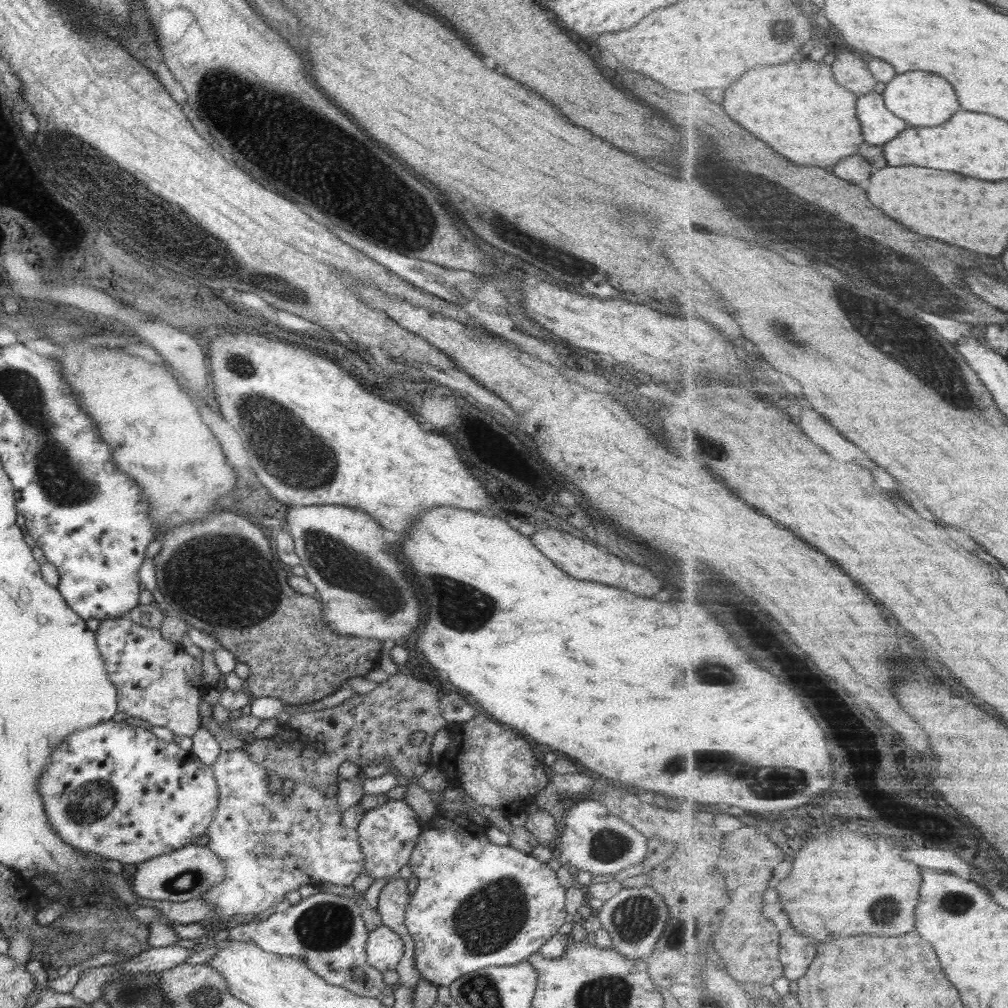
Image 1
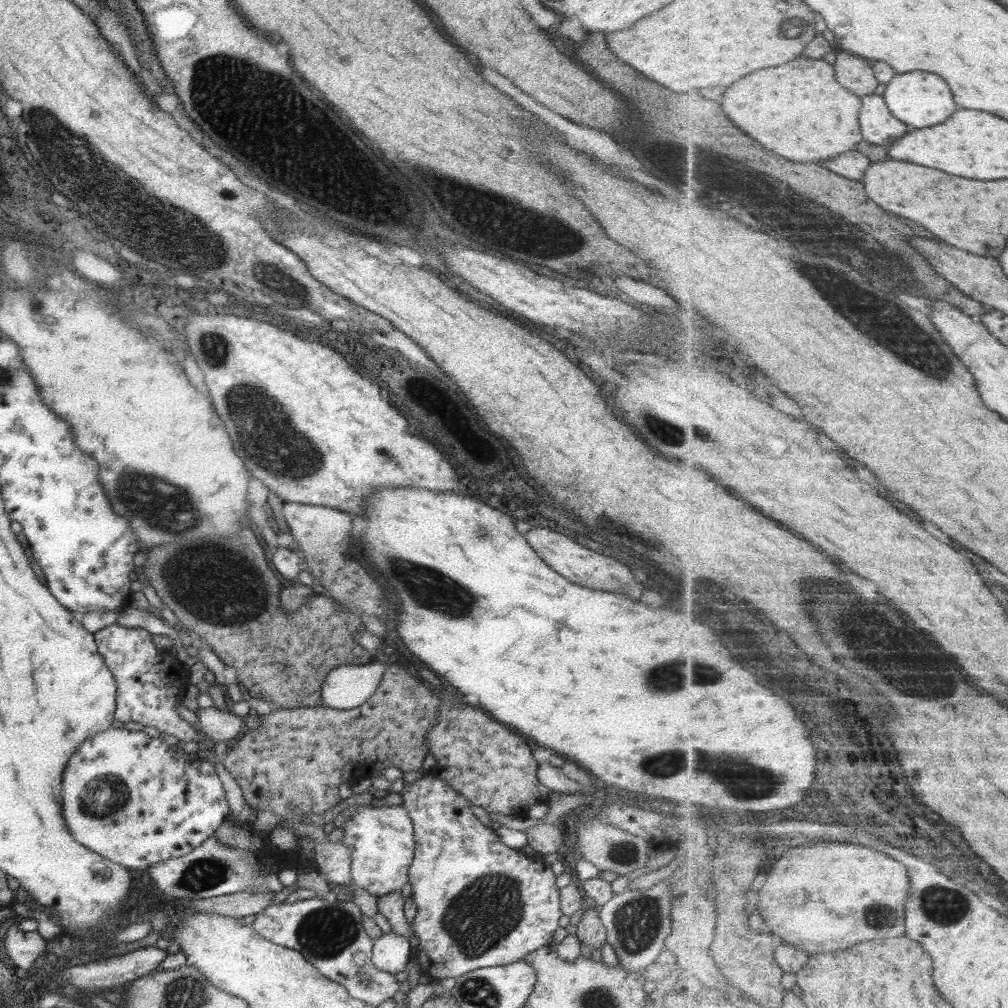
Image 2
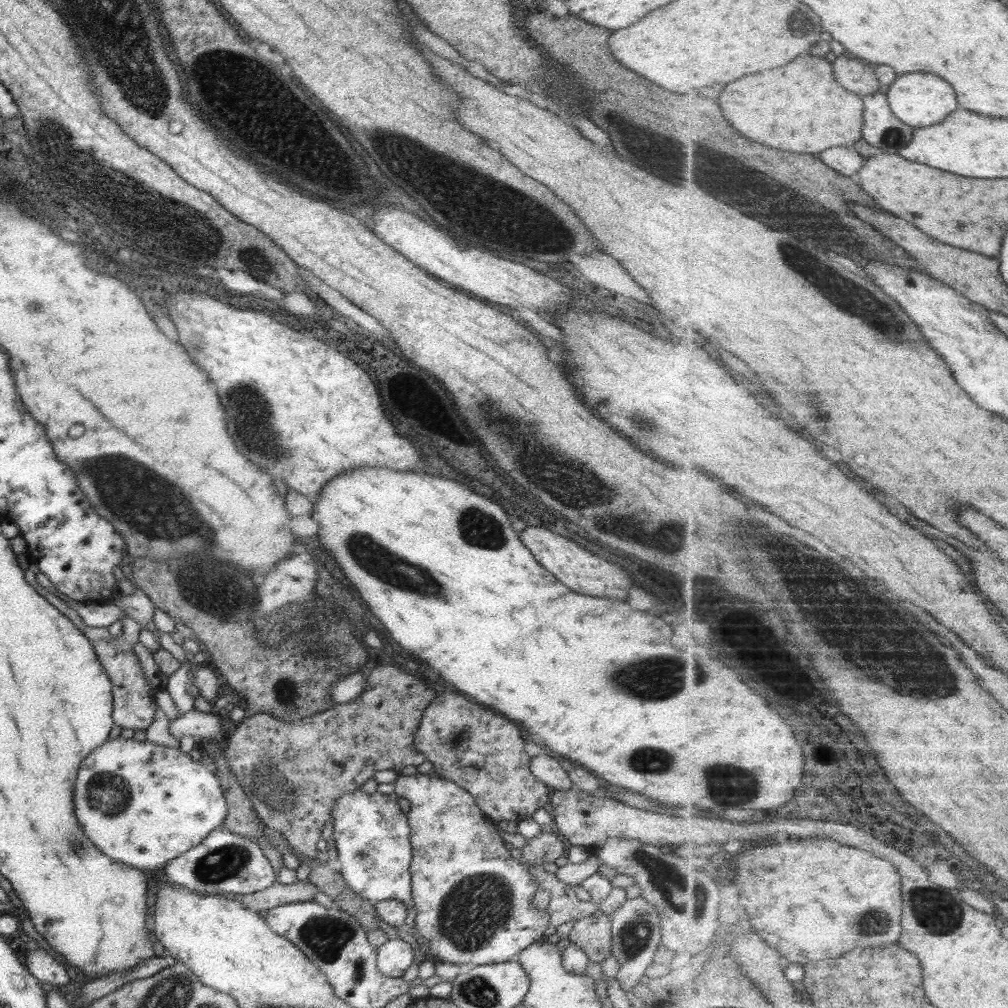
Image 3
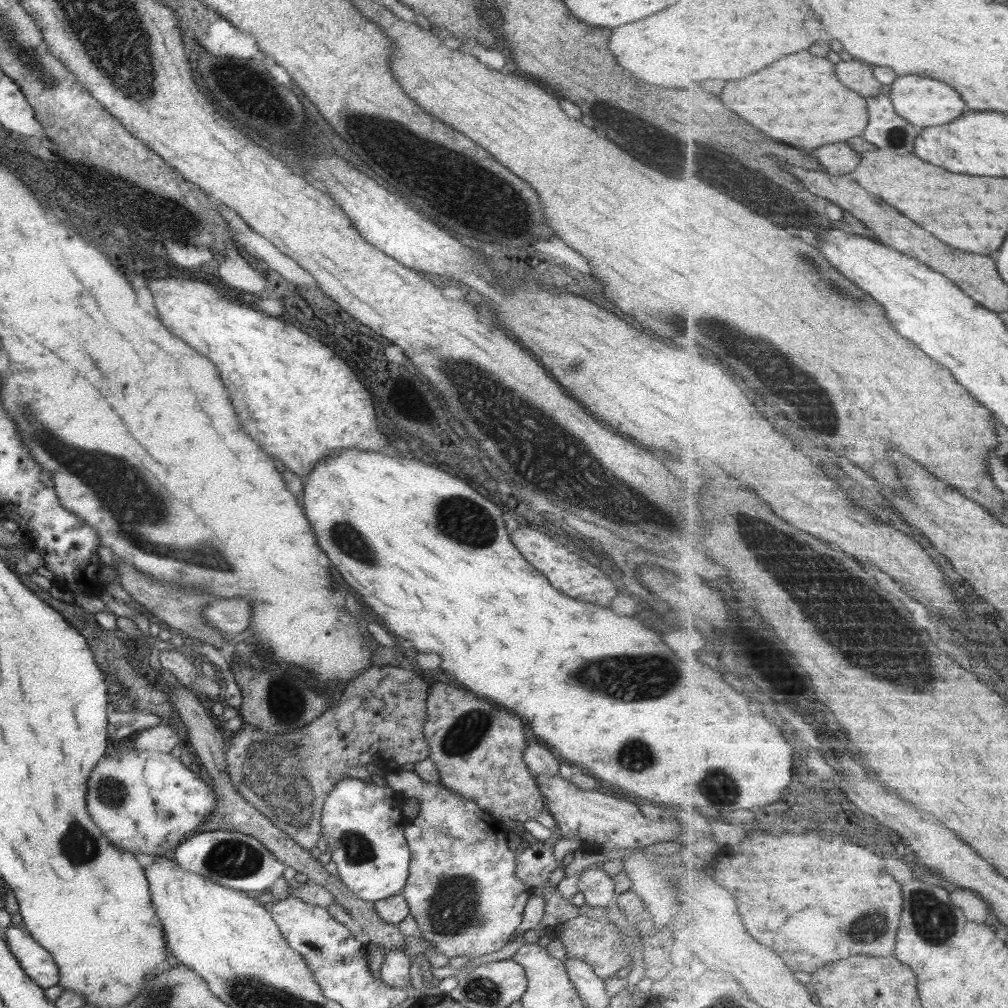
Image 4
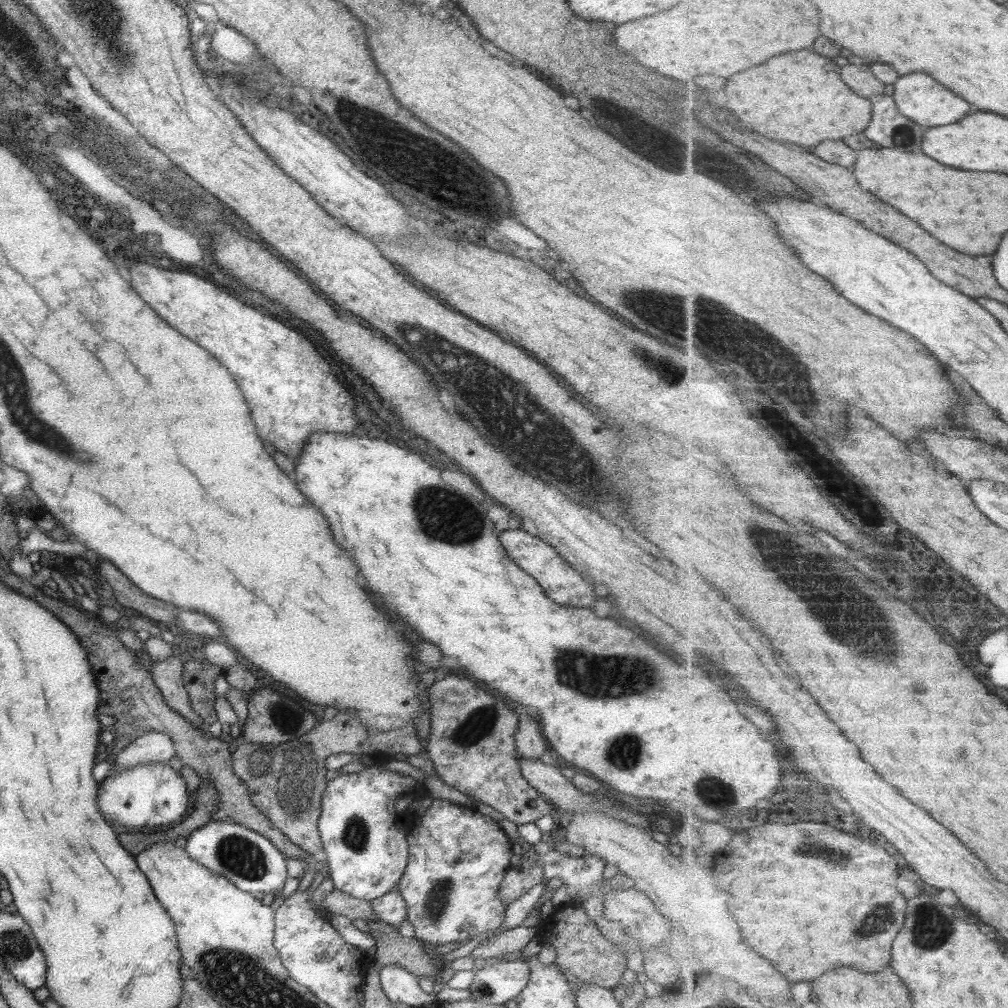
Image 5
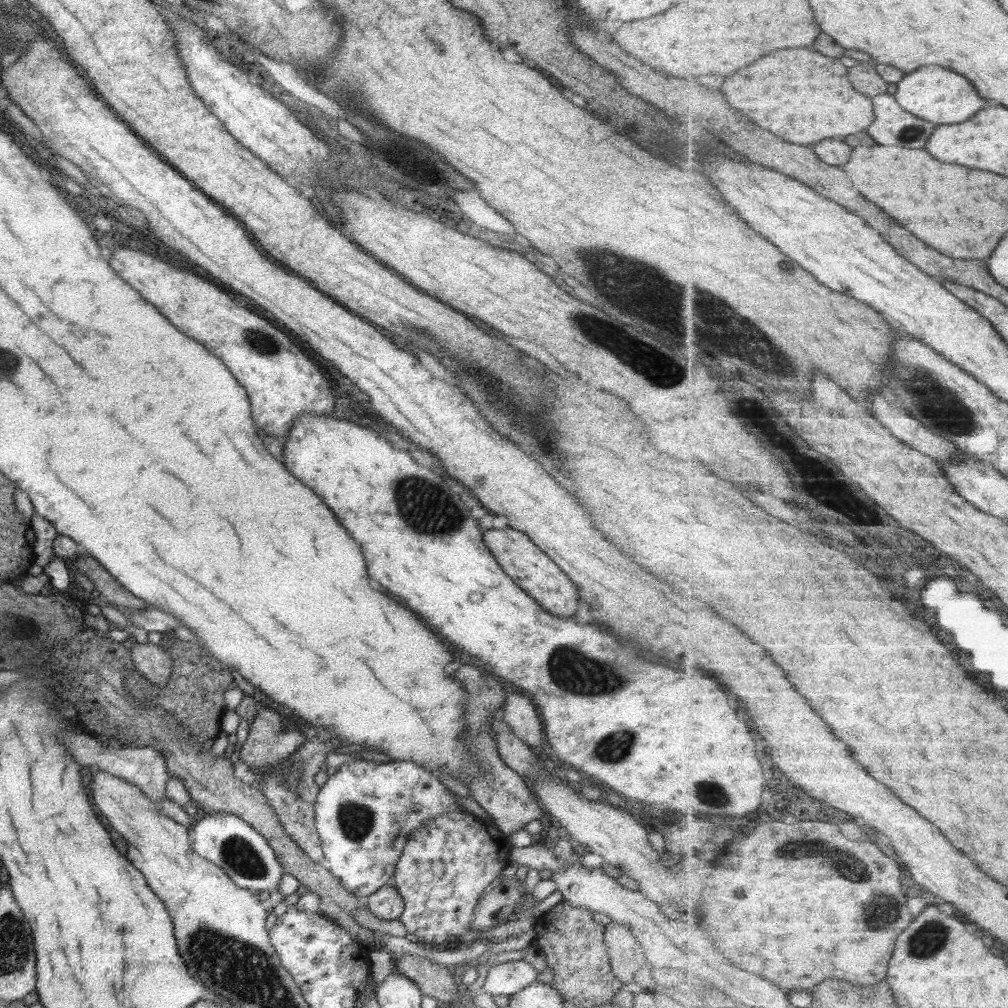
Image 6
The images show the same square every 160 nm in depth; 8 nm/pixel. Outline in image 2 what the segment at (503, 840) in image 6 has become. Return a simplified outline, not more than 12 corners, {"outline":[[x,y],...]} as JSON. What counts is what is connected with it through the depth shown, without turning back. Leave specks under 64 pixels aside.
{"outline":[[429,773],[403,783],[431,981],[522,961],[561,916],[549,865]]}

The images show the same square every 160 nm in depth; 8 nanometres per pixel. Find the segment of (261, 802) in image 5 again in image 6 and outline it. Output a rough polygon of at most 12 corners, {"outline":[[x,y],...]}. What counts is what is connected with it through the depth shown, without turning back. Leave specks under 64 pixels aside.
{"outline":[[309,739],[268,772],[249,774],[291,841],[325,866],[314,828],[313,776],[325,752]]}

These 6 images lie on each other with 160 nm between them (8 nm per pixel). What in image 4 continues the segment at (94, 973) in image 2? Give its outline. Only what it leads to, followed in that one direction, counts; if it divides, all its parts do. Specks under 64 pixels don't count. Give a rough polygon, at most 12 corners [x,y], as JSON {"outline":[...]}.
{"outline":[[11,923],[4,942],[21,970],[39,988],[57,984],[51,955]]}

